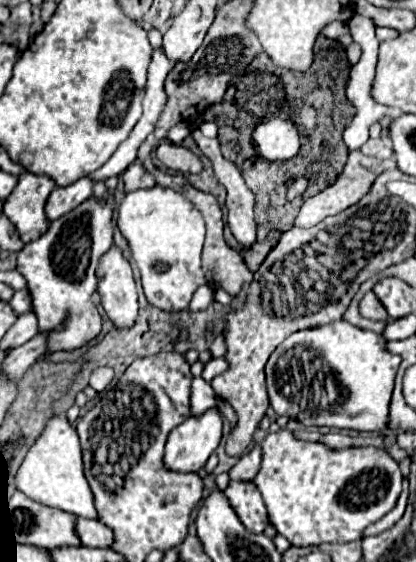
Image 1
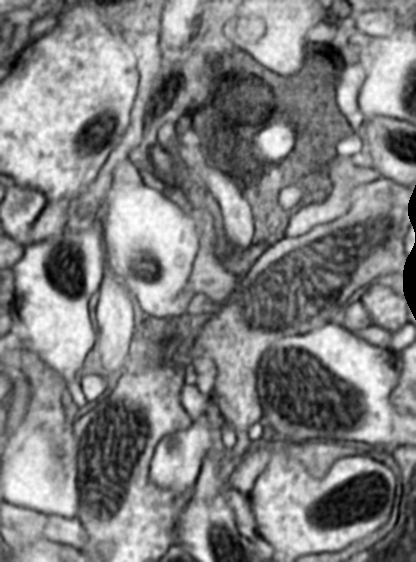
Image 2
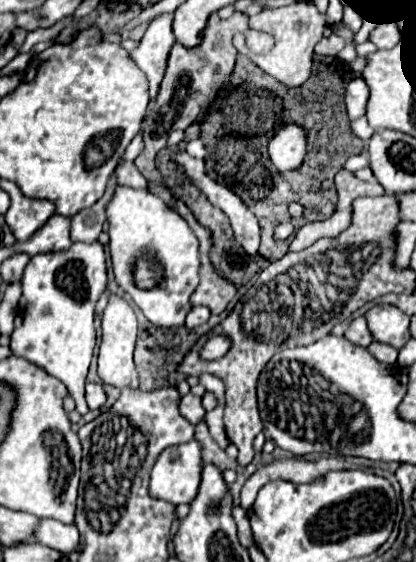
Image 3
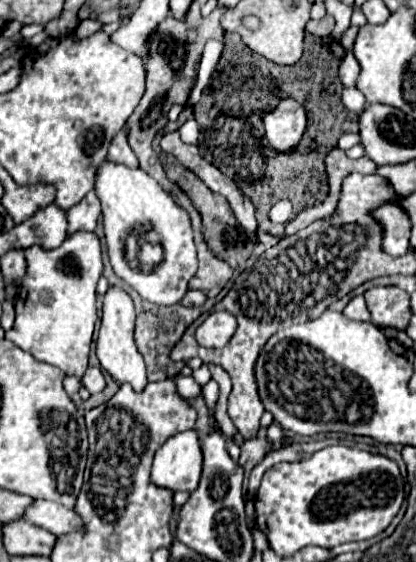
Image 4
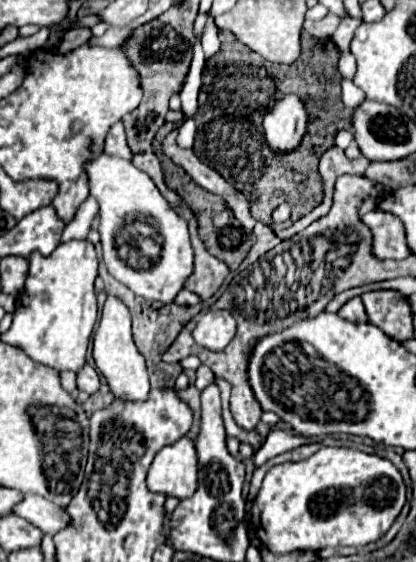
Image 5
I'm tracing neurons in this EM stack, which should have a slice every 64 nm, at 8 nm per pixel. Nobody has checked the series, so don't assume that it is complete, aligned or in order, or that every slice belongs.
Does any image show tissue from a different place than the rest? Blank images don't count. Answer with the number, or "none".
none

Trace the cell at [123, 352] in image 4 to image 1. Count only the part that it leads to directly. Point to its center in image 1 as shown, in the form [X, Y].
[117, 289]

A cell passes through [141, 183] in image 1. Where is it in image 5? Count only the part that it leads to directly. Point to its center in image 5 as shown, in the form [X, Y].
[116, 145]

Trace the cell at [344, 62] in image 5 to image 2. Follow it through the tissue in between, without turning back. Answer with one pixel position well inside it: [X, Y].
[354, 76]

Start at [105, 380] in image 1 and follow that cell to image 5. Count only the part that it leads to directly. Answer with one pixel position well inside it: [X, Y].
[88, 379]

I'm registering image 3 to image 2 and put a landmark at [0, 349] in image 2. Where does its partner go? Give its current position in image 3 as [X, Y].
[4, 355]

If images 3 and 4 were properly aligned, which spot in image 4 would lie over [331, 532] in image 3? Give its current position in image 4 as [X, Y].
[338, 510]

